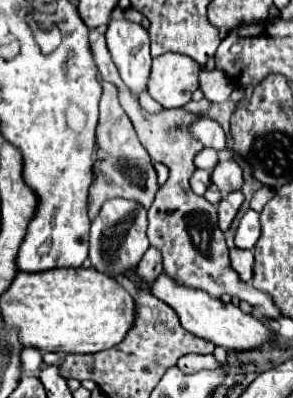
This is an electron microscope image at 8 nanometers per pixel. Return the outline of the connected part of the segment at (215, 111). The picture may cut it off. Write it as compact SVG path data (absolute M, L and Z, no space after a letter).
M228 99L224 103L212 103L208 111L202 111L202 115L208 115L212 119L218 119L218 123L228 131L228 125L230 125L230 115L234 113L234 101Z

